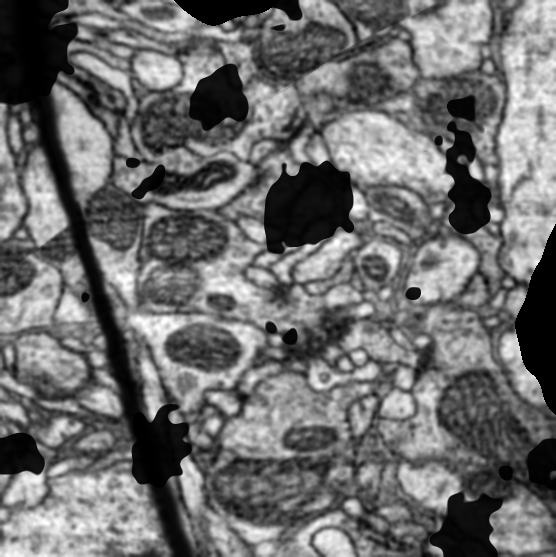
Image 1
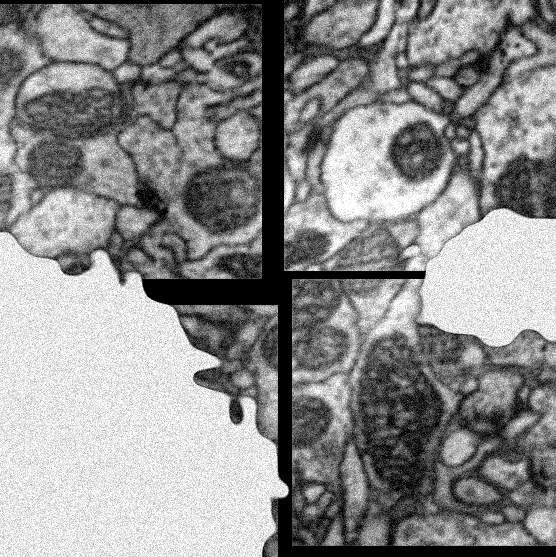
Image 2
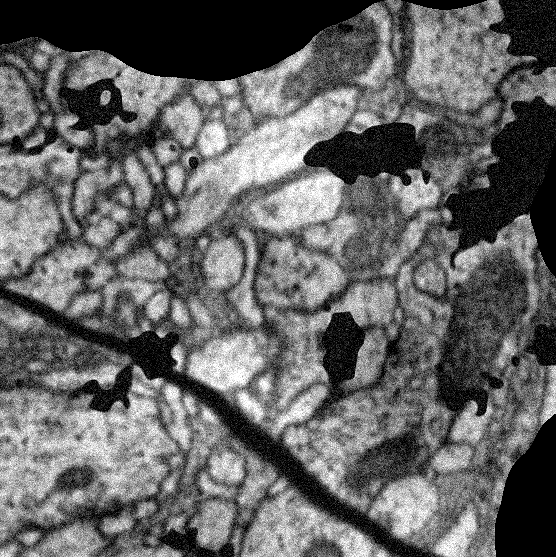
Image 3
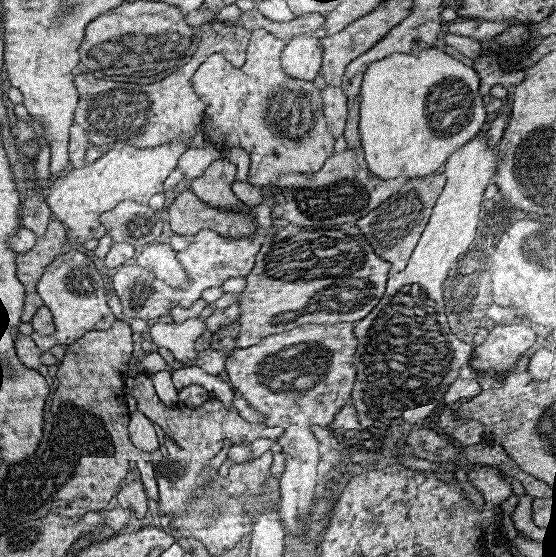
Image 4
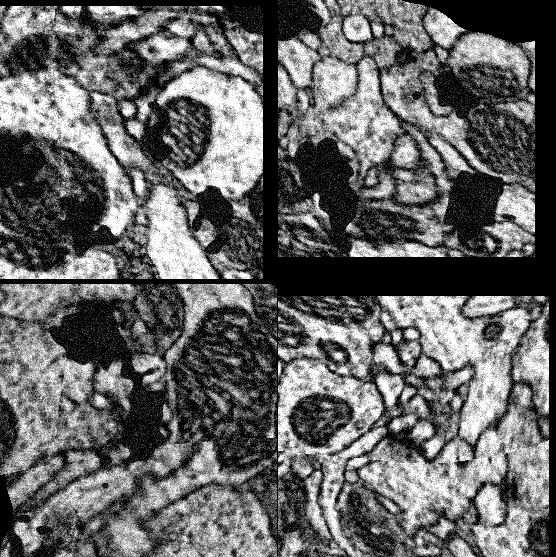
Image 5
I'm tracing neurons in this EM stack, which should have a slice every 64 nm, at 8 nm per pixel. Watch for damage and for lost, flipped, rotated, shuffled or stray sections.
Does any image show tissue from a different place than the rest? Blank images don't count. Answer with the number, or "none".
3

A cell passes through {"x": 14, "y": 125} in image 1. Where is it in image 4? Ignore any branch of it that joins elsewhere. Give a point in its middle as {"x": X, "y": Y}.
{"x": 499, "y": 123}

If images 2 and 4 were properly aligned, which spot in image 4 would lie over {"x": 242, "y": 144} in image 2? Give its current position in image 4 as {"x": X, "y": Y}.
{"x": 310, "y": 59}

